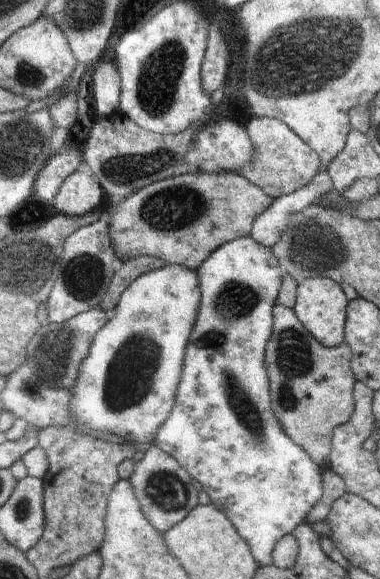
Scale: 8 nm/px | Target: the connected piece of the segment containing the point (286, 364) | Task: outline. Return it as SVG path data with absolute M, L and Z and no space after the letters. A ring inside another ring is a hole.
M276 303L273 308L273 325L269 345L265 352L265 367L270 385L270 402L282 430L303 448L311 459L323 470L328 469L328 459L332 450L332 433L336 427L351 419L354 410L352 394L354 383L358 381L352 370L352 349L349 344L334 348L319 343L311 332L297 319L292 308Z

